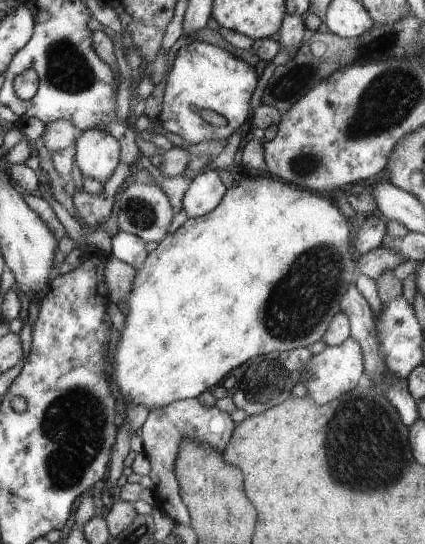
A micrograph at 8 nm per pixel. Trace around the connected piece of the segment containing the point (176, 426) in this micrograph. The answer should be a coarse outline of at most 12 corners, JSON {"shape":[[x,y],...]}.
{"shape":[[196,398],[153,408],[141,428],[155,508],[189,525],[179,442],[222,451],[235,423]]}

